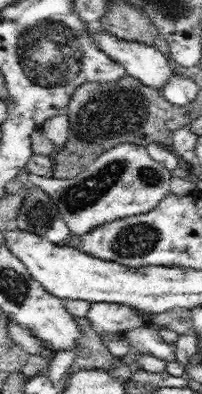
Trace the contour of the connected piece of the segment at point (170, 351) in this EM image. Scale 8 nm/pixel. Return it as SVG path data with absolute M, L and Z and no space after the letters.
M150 323L127 330L123 335L128 337L132 348L138 353L151 354L160 360L166 360L167 363L176 361L175 343L162 341L157 328Z

